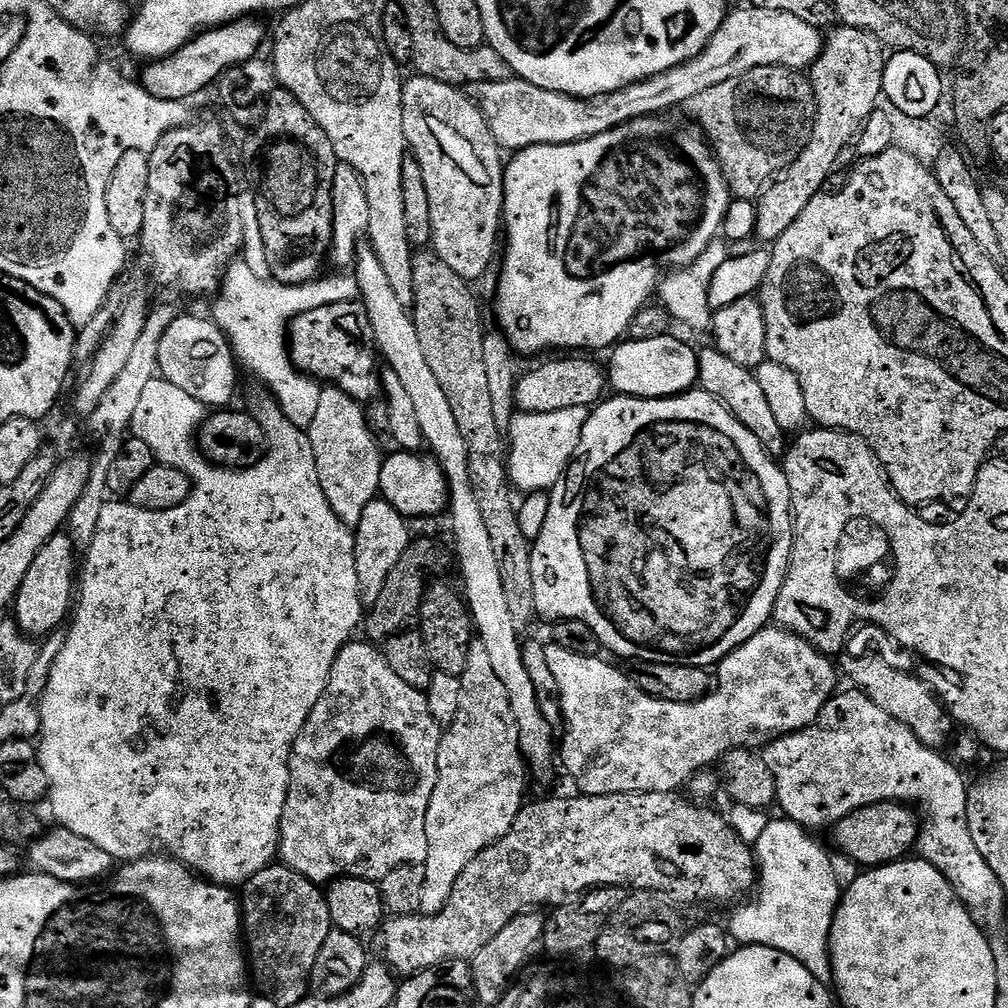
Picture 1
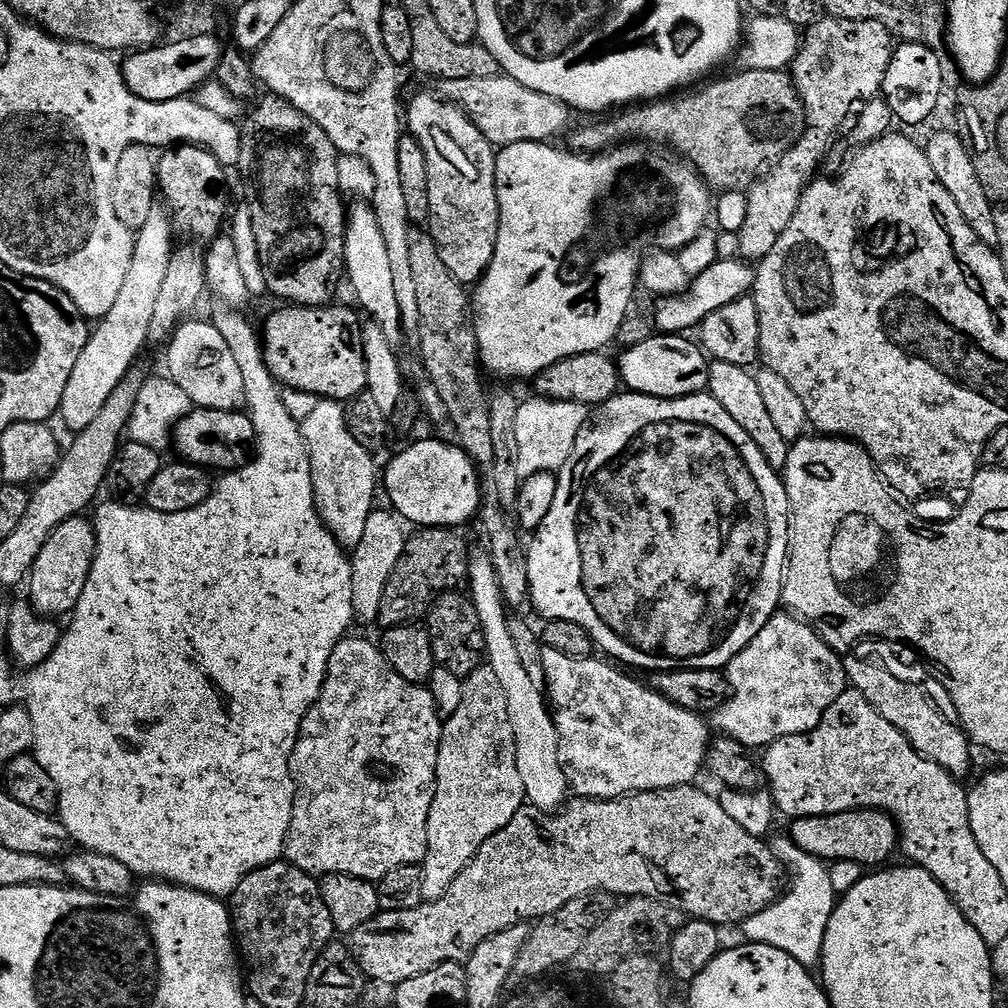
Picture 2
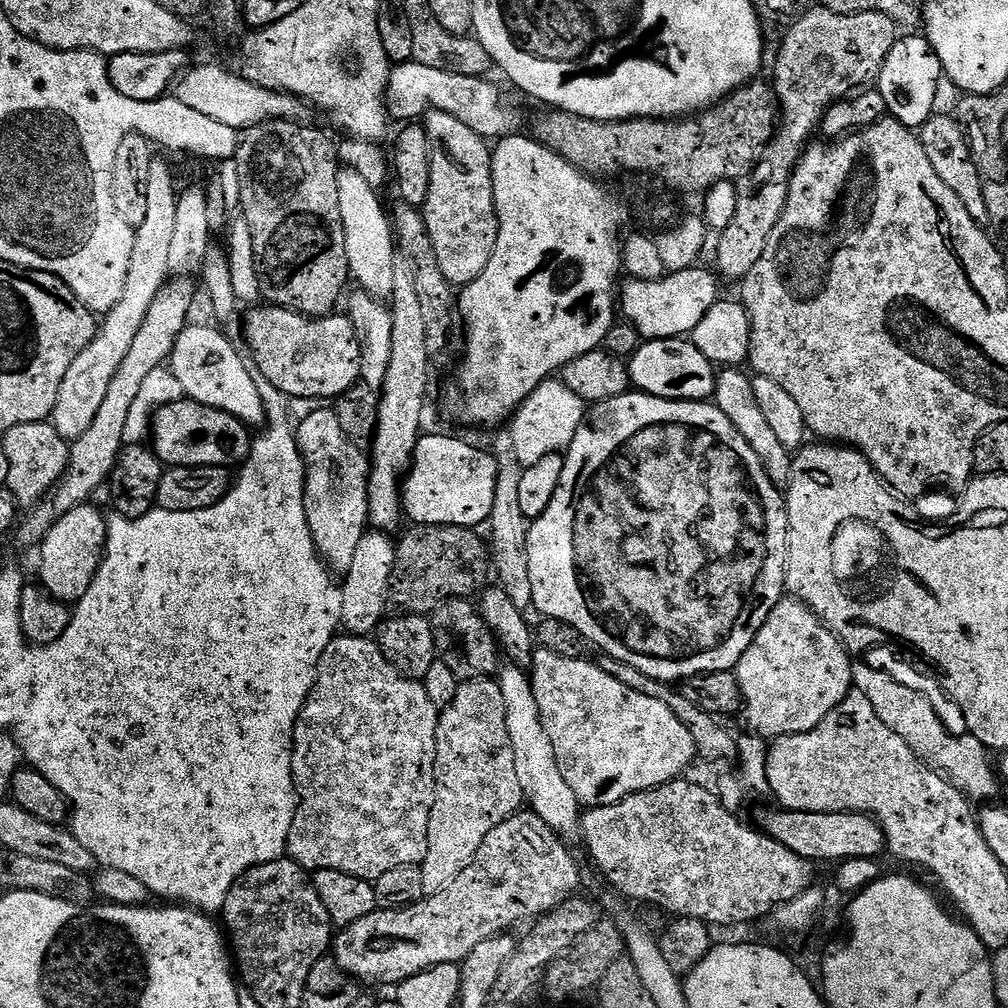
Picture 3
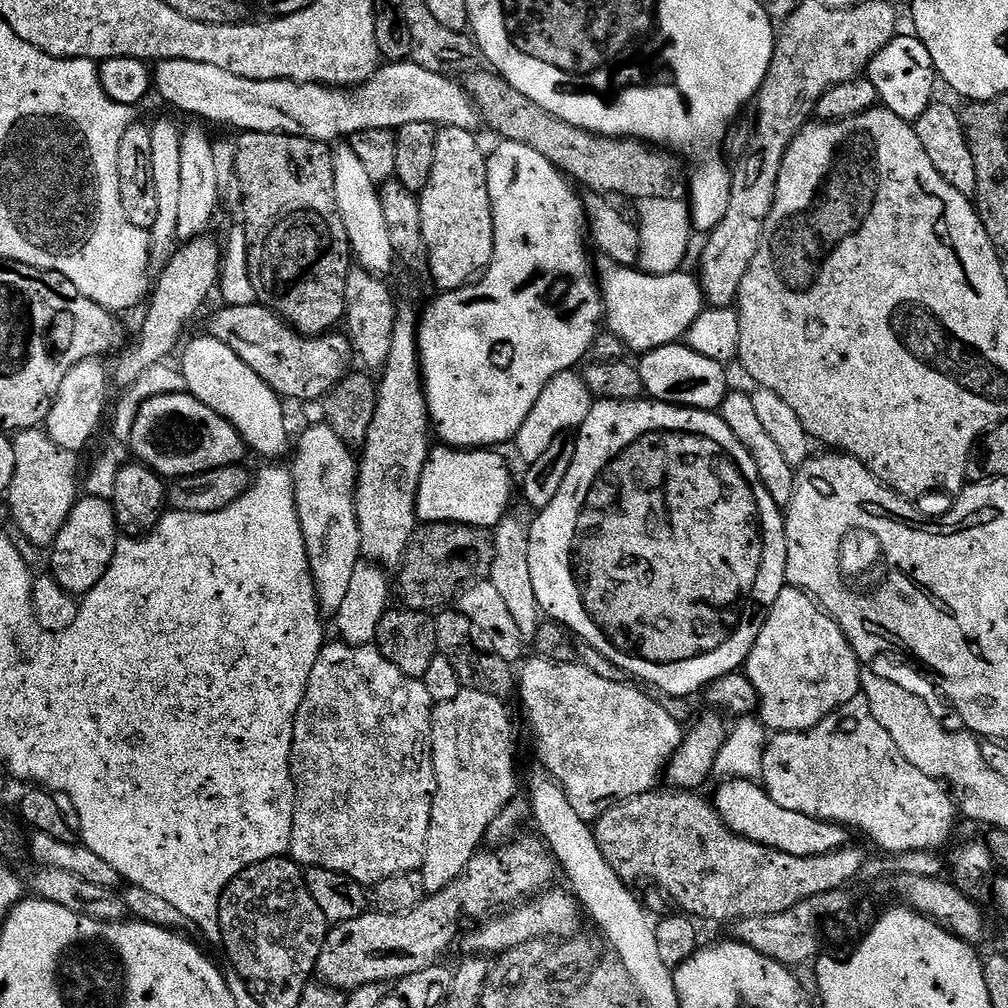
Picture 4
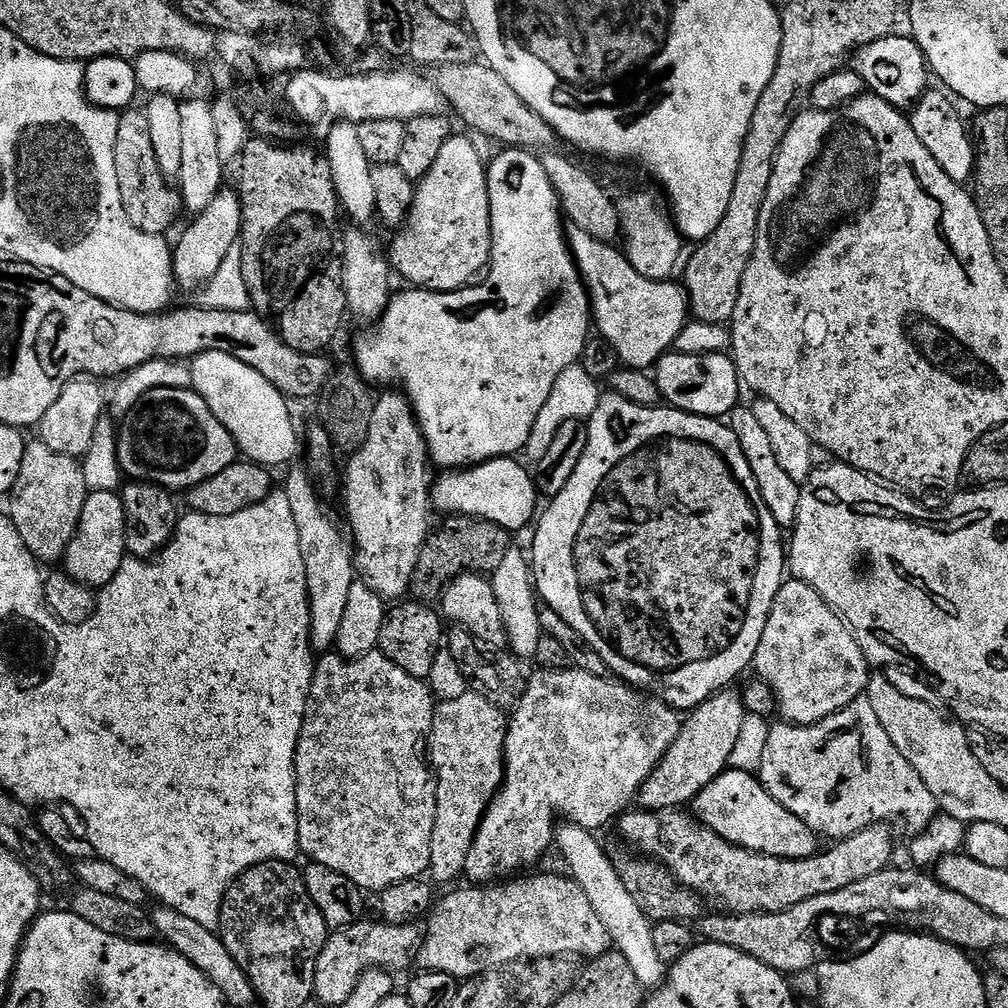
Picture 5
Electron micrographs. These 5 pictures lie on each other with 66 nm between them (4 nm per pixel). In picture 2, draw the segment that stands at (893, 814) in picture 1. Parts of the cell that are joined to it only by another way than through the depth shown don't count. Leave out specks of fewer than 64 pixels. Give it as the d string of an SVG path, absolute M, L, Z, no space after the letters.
M855 808L825 816L802 816L791 821L790 839L806 854L825 862L856 862L864 870L887 865L898 848L896 821L876 808Z

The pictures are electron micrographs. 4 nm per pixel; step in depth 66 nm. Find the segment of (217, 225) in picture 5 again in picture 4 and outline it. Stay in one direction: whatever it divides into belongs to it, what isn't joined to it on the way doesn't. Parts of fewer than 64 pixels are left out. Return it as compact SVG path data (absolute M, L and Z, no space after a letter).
M205 234L187 241L181 247L184 248L181 252L173 254L172 261L161 270L160 277L157 280L155 277L154 287L146 304L148 313L144 316L140 337L137 338L136 344L130 345L128 349L125 347L119 353L121 356L116 364L116 372L114 368L114 384L115 387L117 384L118 389L128 389L138 382L138 378L150 367L165 363L169 359L167 356L175 350L188 320L199 314L200 307L211 298L212 292L214 296L220 283L222 248L221 245L219 248L210 237L211 235Z

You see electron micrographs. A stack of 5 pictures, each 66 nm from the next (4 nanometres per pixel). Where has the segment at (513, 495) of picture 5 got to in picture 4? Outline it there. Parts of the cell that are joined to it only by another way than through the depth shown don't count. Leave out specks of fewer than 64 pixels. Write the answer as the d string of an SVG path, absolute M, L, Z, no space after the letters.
M438 446L429 451L419 480L417 519L424 524L462 524L494 529L509 513L514 488L512 474L499 451Z

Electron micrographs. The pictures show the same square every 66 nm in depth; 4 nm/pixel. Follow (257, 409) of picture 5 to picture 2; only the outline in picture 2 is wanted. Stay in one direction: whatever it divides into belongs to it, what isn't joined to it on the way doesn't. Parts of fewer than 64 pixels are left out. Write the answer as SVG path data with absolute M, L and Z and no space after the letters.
M191 320L181 323L167 341L167 375L189 395L196 408L235 412L244 404L244 394L241 371L233 351L211 322Z

